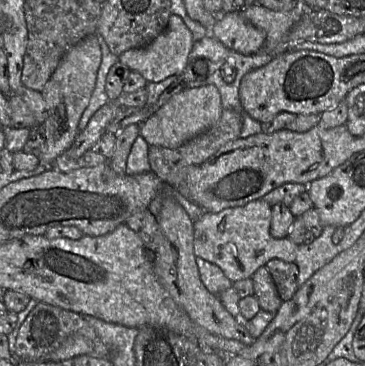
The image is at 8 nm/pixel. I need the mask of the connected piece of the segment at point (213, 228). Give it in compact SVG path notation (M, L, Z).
M263 199L244 206L224 209L218 213L204 213L194 227L194 254L217 265L232 282L249 279L271 259L295 263L298 245L289 237L276 239L270 234L272 207Z

